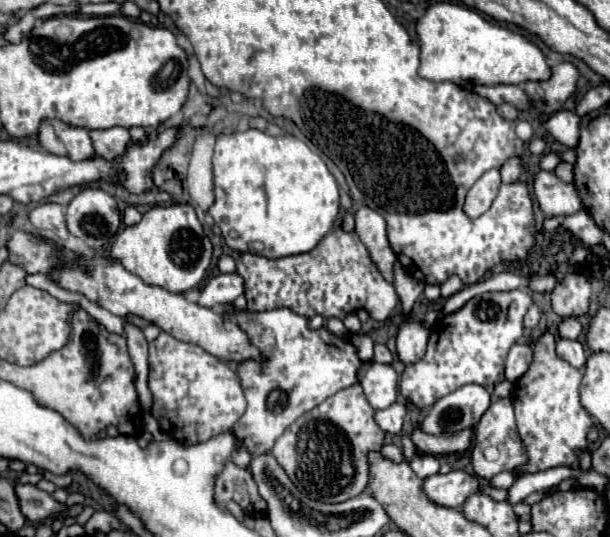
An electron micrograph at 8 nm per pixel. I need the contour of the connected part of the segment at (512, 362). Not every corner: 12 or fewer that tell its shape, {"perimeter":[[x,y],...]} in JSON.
{"perimeter":[[515,344],[505,362],[505,378],[517,382],[531,366],[533,352]]}

